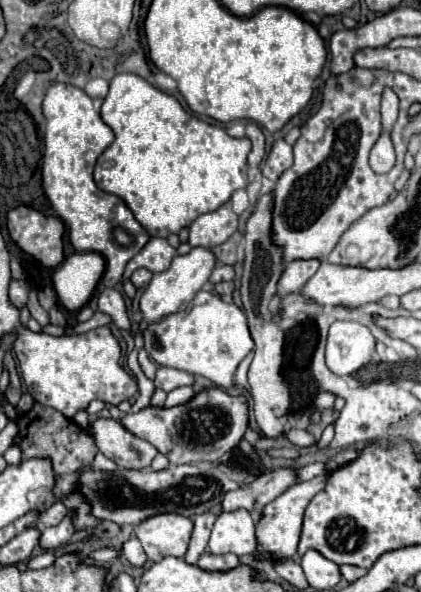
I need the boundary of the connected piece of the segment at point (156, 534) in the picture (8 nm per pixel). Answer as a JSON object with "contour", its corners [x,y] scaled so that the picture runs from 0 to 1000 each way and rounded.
{"contour":[[[390,867],[337,880],[323,894],[323,907],[333,910],[356,948],[380,948],[399,938],[437,941],[456,890],[461,887],[447,873]]]}

